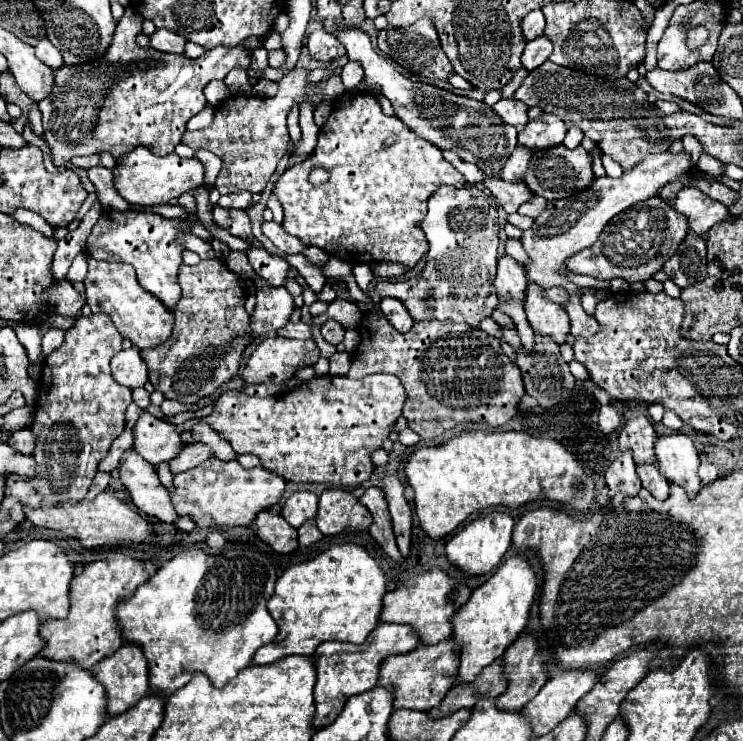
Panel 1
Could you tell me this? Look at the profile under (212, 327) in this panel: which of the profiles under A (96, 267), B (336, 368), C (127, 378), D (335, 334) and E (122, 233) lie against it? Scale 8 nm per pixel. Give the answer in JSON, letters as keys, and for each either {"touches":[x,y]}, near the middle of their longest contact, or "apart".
{"A":{"touches":[168,338]},"B":"apart","C":{"touches":[145,364]},"D":"apart","E":{"touches":[179,286]}}

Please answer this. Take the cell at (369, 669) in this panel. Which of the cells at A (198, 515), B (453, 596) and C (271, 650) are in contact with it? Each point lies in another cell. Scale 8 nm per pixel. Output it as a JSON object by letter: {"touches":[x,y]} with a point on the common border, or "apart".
{"A":"apart","B":{"touches":[404,624]},"C":{"touches":[345,641]}}

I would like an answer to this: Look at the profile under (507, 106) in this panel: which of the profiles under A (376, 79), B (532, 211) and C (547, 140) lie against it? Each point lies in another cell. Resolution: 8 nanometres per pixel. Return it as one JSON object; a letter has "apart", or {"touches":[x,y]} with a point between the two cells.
{"A":{"touches":[502,119]},"B":"apart","C":{"touches":[524,126]}}

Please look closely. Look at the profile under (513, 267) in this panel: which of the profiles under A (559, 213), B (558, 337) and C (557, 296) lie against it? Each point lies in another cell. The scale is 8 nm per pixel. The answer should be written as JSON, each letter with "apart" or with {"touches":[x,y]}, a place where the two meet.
{"A":{"touches":[526,274]},"B":{"touches":[525,293]},"C":"apart"}

